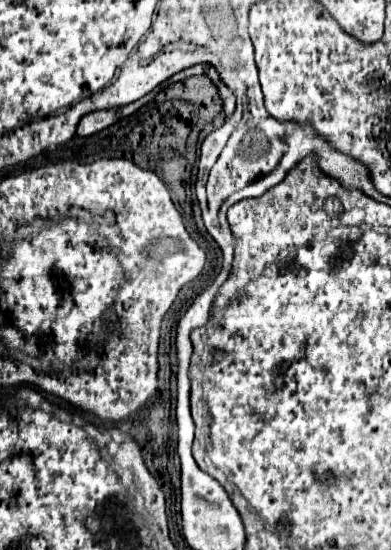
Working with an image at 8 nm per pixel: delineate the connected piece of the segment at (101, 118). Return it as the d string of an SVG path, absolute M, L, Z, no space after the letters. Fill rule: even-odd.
M100 110L100 112L92 112L92 114L86 114L78 128L76 128L76 134L78 136L90 136L90 134L96 134L108 126L112 126L116 120L120 118L120 112L118 110Z

